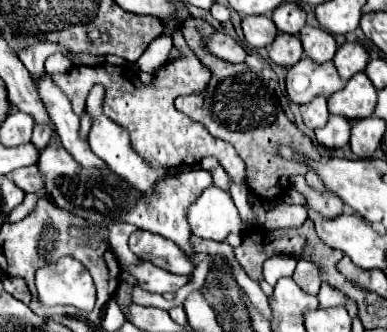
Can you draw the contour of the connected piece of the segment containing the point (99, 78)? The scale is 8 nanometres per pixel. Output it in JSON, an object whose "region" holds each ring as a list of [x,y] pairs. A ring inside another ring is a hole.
{"region":[[[179,31],[173,34],[173,45],[175,49],[183,55],[183,59],[173,59],[171,63],[161,65],[155,73],[153,73],[153,83],[151,85],[143,85],[137,75],[127,69],[103,63],[97,67],[87,67],[87,65],[79,65],[73,67],[67,75],[55,75],[53,83],[57,83],[57,87],[67,95],[67,99],[73,105],[73,111],[77,115],[83,113],[85,109],[85,97],[89,93],[89,89],[95,83],[101,83],[105,87],[105,103],[103,103],[103,113],[115,121],[117,125],[125,127],[131,135],[131,145],[133,149],[145,157],[147,163],[151,163],[153,167],[193,167],[197,165],[203,157],[215,157],[221,167],[229,173],[233,183],[239,185],[247,185],[249,175],[247,175],[247,167],[243,163],[243,159],[239,157],[239,153],[235,151],[233,145],[211,137],[201,123],[191,121],[187,115],[183,115],[181,111],[175,109],[173,101],[181,95],[193,95],[193,93],[201,93],[207,83],[209,83],[209,69],[201,65],[201,61],[195,57],[195,53],[187,47],[183,35]]]}

